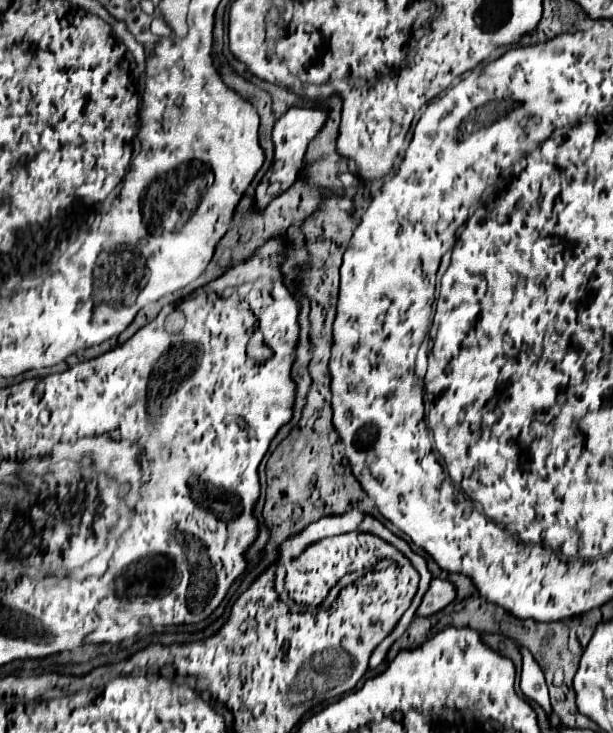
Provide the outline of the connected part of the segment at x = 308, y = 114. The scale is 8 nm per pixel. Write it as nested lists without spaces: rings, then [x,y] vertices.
[[[291,107],[281,119],[277,119],[273,127],[273,145],[275,145],[275,157],[273,157],[273,169],[265,173],[257,187],[257,197],[255,197],[255,209],[263,211],[265,205],[269,205],[279,193],[285,193],[299,177],[299,171],[303,167],[303,155],[307,151],[309,141],[317,135],[321,125],[325,123],[325,109],[305,109],[305,107]]]

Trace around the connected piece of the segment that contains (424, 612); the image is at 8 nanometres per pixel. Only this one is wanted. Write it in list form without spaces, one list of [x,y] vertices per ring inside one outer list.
[[[433,579],[429,585],[429,591],[423,597],[423,603],[417,609],[417,615],[421,615],[421,617],[433,615],[433,613],[445,609],[455,597],[457,597],[457,589],[451,581]]]

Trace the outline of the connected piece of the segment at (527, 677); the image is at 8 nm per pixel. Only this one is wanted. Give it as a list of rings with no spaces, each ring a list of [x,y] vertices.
[[[519,647],[521,653],[523,653],[523,671],[521,671],[521,691],[537,701],[543,711],[547,715],[551,715],[551,703],[549,703],[549,693],[547,693],[547,683],[545,683],[545,677],[543,677],[543,671],[539,667],[539,663],[533,659],[533,655],[525,649],[525,647]]]

